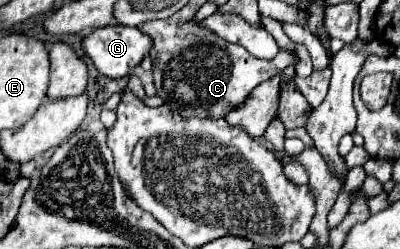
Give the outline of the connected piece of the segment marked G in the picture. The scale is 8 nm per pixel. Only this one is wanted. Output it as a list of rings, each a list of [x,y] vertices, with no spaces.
[[[107,25],[107,27],[93,29],[89,35],[85,35],[81,47],[101,75],[119,79],[119,77],[127,77],[141,63],[141,59],[147,57],[147,51],[151,49],[151,39],[145,33],[141,33],[137,27]]]

